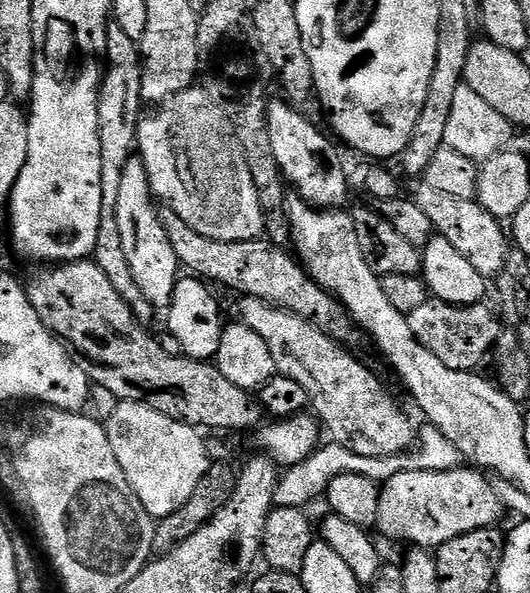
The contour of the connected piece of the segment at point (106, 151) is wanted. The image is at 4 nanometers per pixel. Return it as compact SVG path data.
M116 24L110 25L105 56L107 65L103 70L99 96L99 148L101 149L103 204L99 220L99 236L95 236L95 248L91 258L99 268L103 268L107 280L111 280L115 292L123 296L123 300L131 308L137 321L149 324L155 314L155 307L149 303L147 296L143 296L143 292L139 292L139 284L135 284L135 276L131 276L131 264L127 264L127 256L123 253L123 239L119 237L119 220L115 220L115 203L119 196L123 168L127 168L127 160L134 157L137 145L137 124L143 117L139 43L131 40L131 36L123 32L123 28L119 28Z

